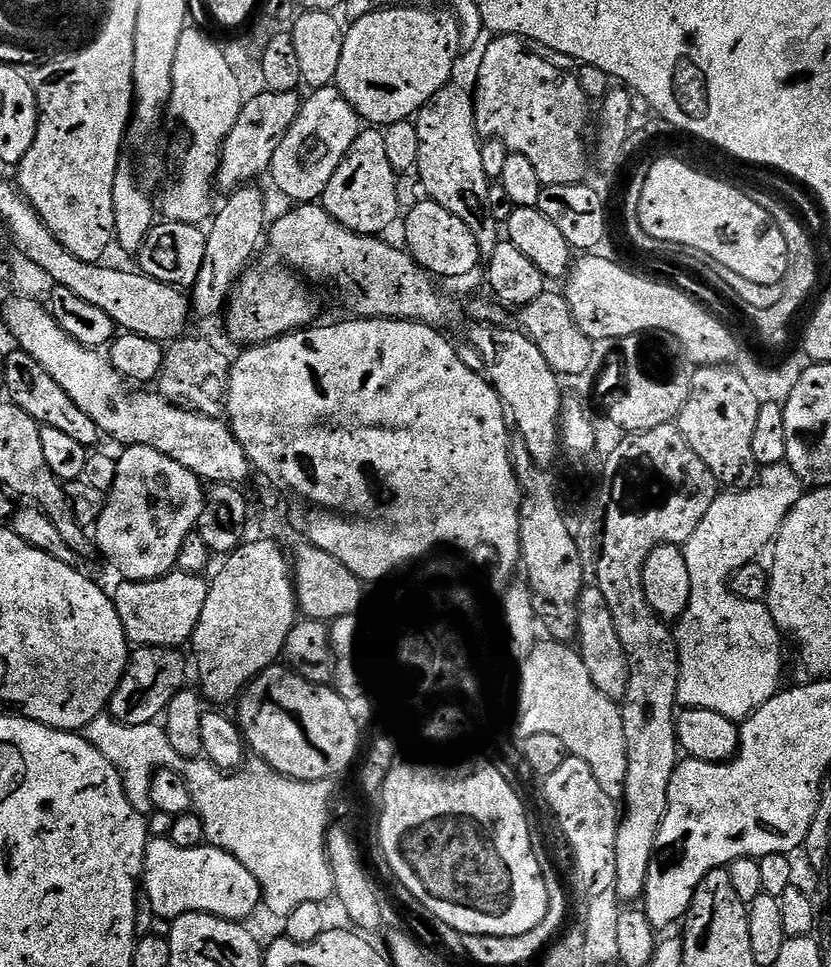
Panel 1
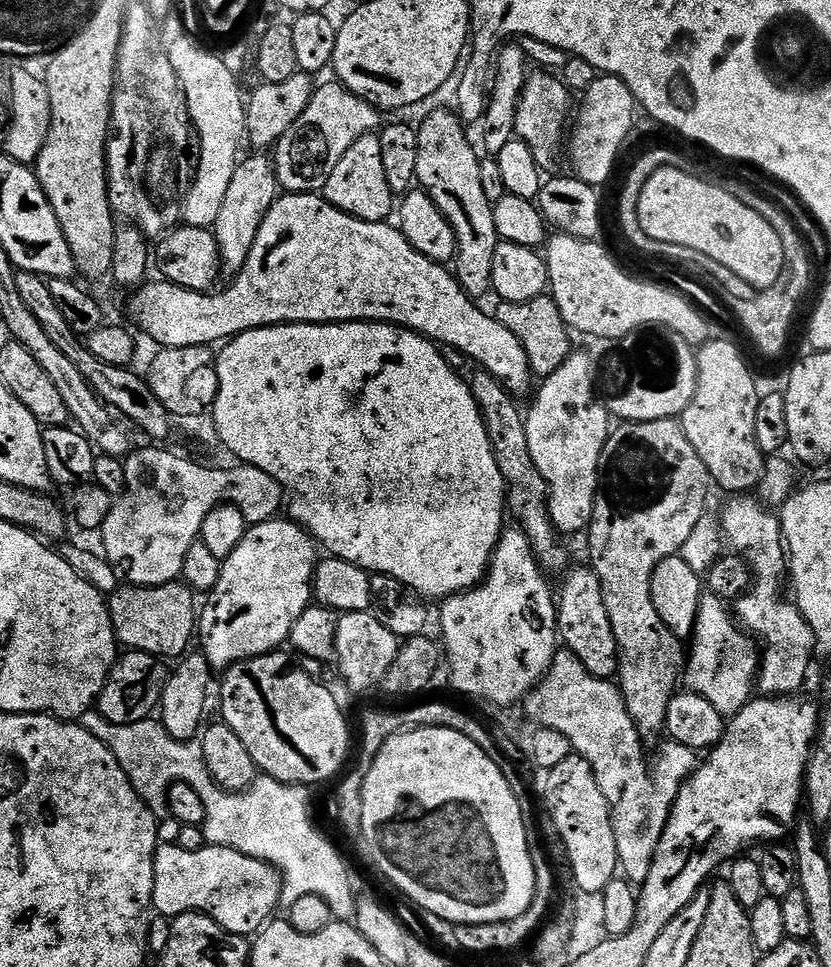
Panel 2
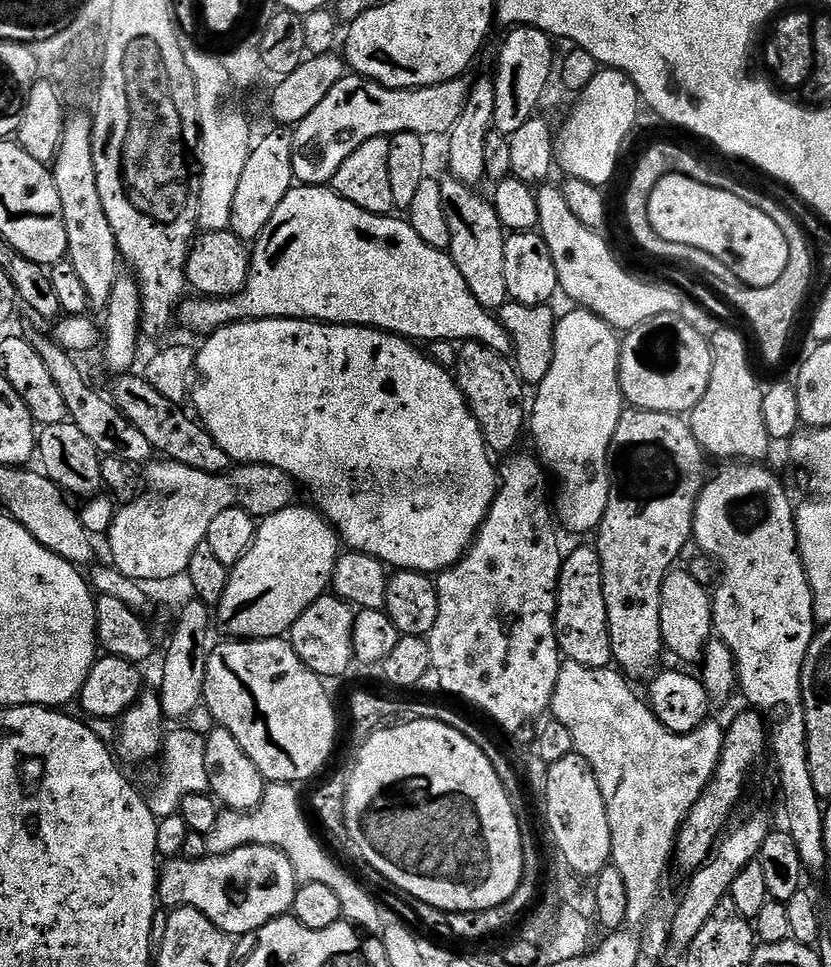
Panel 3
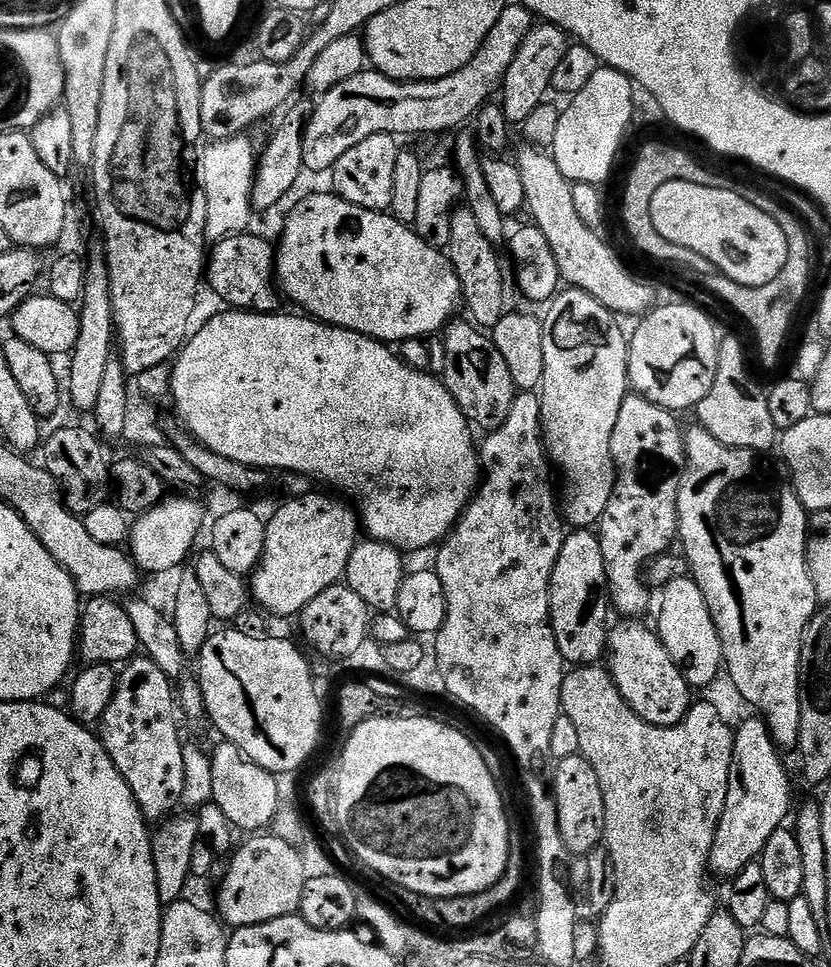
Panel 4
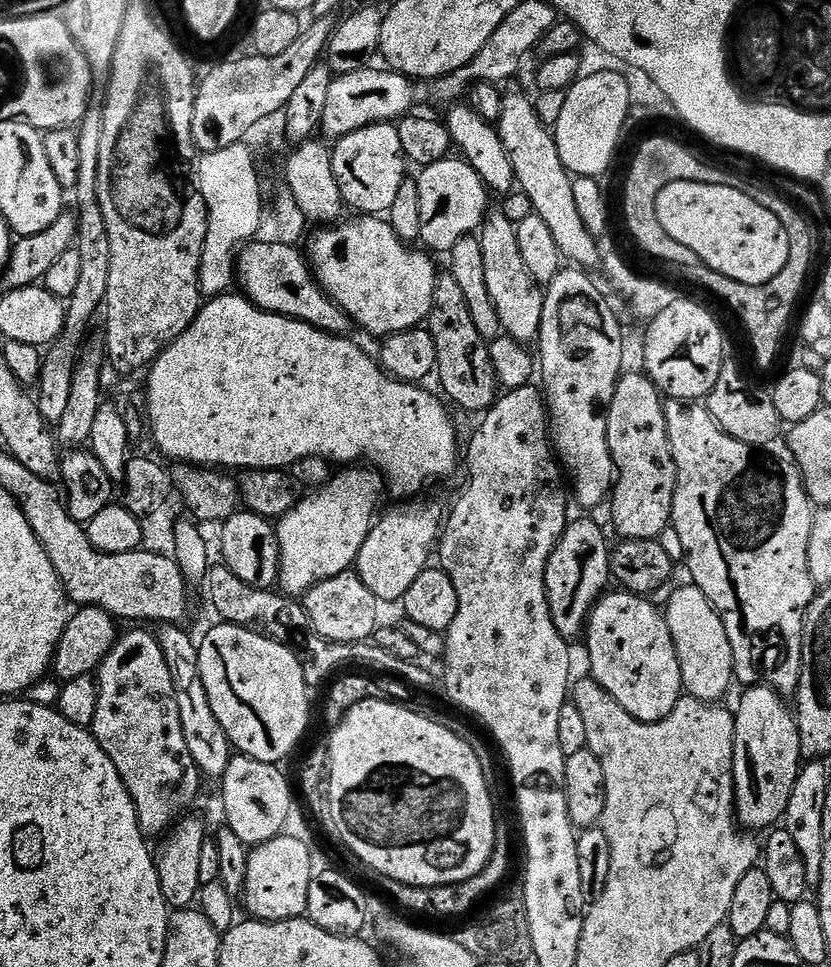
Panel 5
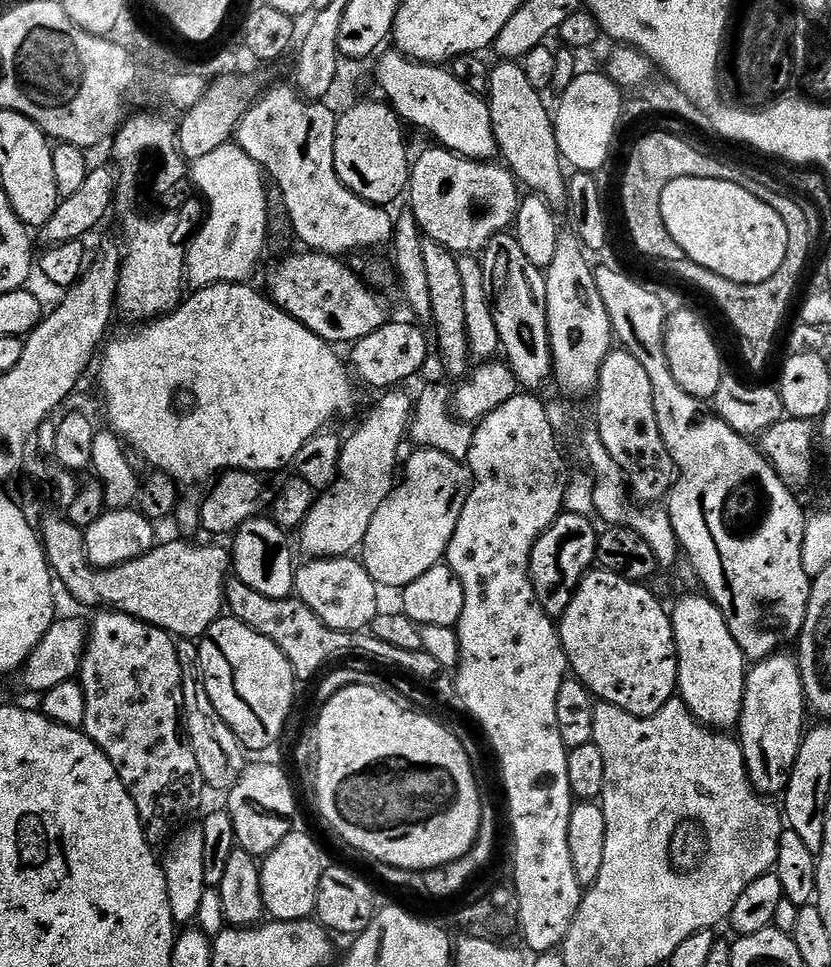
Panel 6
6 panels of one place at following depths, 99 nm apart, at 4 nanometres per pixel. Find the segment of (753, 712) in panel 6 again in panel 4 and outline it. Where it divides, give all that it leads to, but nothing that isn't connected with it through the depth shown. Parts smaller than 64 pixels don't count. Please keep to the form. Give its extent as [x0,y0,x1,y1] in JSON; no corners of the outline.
[708,718,793,878]

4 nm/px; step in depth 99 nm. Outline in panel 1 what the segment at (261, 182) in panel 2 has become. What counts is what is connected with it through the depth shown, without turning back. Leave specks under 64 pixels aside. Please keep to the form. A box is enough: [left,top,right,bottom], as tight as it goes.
[190,186,268,316]

